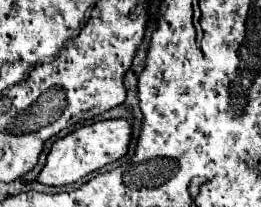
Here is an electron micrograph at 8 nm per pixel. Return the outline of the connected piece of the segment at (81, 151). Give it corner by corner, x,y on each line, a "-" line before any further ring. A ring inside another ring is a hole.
124,118
102,120
102,122
88,124
84,128
78,128
72,134
64,136
64,138
60,138
52,144
46,166
38,174
38,182
48,184
48,186
74,184
76,180
84,178
86,174
90,174
94,170
100,170
106,164
112,164
112,162
120,160
122,156
126,156
130,140
132,140
132,126

